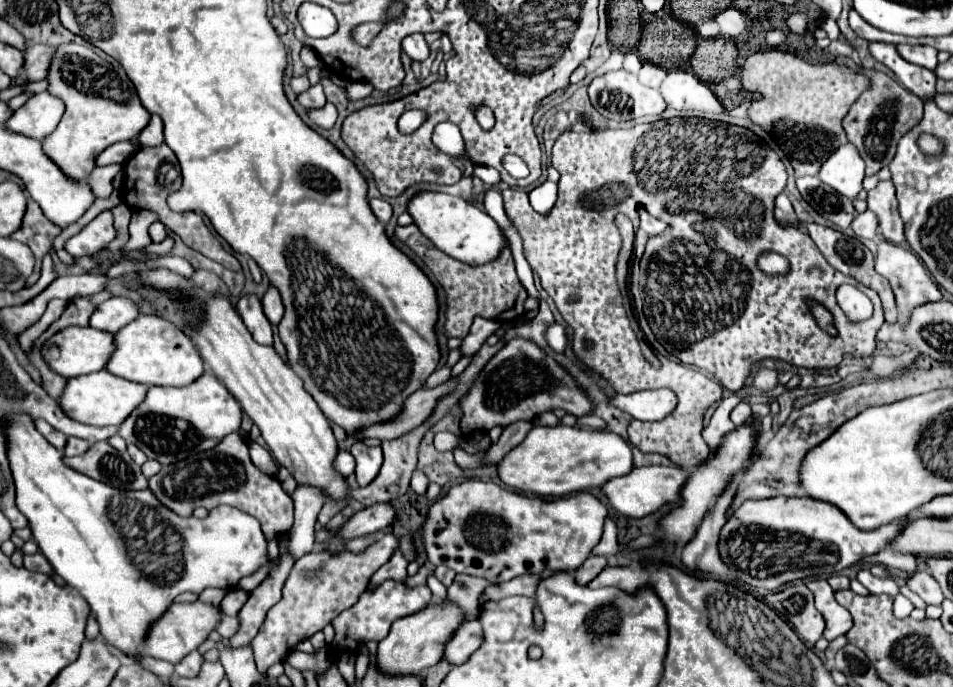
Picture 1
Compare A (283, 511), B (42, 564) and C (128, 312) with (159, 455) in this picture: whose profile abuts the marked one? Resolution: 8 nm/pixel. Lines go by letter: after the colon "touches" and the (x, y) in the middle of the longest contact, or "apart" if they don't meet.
A: touches (202, 451)
B: apart
C: apart

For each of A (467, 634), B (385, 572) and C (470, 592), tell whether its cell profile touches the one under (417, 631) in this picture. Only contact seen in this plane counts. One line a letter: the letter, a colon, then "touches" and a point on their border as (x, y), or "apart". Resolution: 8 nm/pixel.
A: touches (450, 638)
B: apart
C: touches (458, 606)

